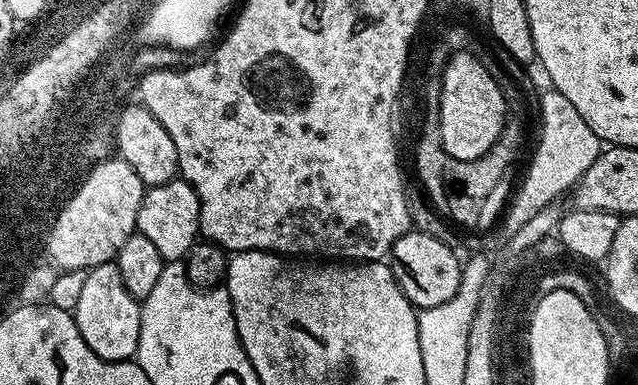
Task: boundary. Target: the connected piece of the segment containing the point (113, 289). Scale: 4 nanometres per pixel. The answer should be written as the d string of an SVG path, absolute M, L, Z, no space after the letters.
M115 261L92 266L86 271L84 289L80 291L80 301L72 313L84 344L88 344L96 356L109 362L125 362L137 355L142 308L124 286L120 268Z

